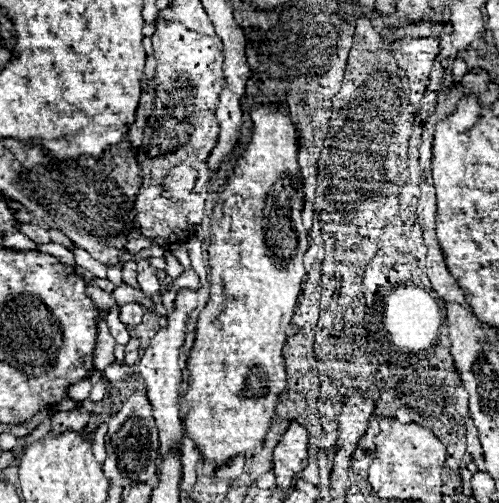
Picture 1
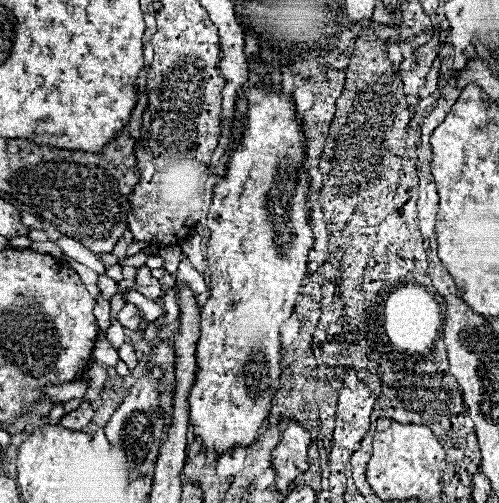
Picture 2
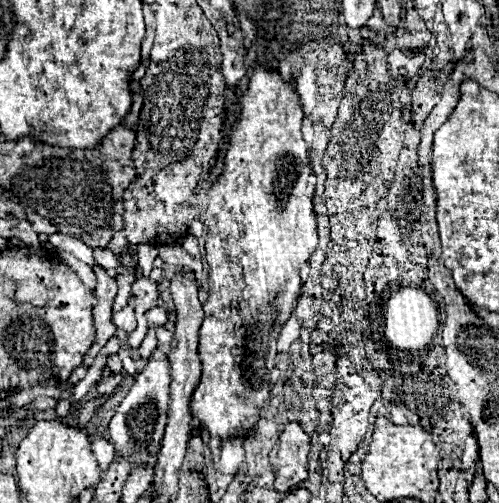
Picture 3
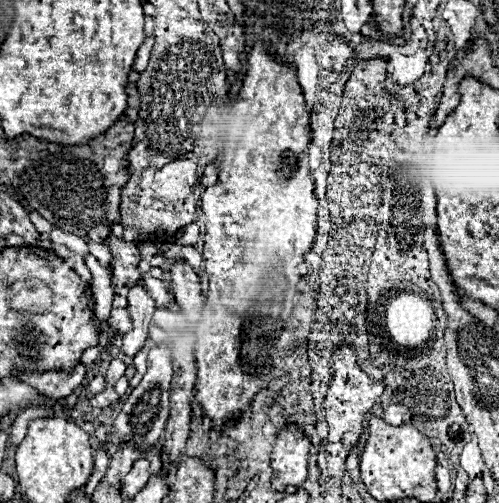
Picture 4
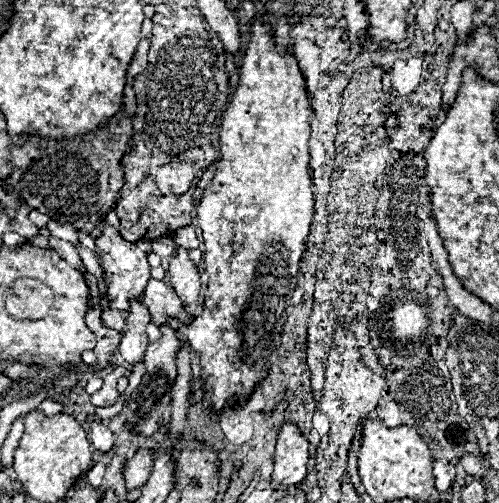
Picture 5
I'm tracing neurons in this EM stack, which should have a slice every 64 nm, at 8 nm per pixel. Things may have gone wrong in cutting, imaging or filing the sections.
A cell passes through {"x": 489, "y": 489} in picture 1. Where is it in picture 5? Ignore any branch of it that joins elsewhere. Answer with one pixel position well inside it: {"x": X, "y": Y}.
{"x": 473, "y": 496}

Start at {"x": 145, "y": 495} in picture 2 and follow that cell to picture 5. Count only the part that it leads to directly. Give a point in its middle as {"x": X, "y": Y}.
{"x": 138, "y": 471}

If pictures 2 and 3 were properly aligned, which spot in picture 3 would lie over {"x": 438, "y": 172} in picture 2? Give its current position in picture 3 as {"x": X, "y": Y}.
{"x": 438, "y": 172}

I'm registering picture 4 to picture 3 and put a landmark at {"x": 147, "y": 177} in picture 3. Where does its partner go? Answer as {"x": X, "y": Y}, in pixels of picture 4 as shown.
{"x": 147, "y": 177}

